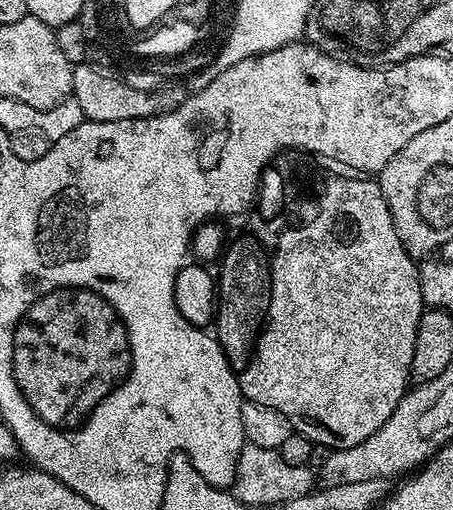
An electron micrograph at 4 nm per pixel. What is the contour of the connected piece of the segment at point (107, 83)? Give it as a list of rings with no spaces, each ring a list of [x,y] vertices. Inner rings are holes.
[[[93,62],[77,64],[72,77],[72,98],[80,101],[83,116],[91,123],[100,121],[136,121],[172,113],[180,104],[185,103],[187,90],[181,82],[170,83],[167,87],[158,87],[155,91],[145,91],[142,87],[133,87],[106,71]]]

